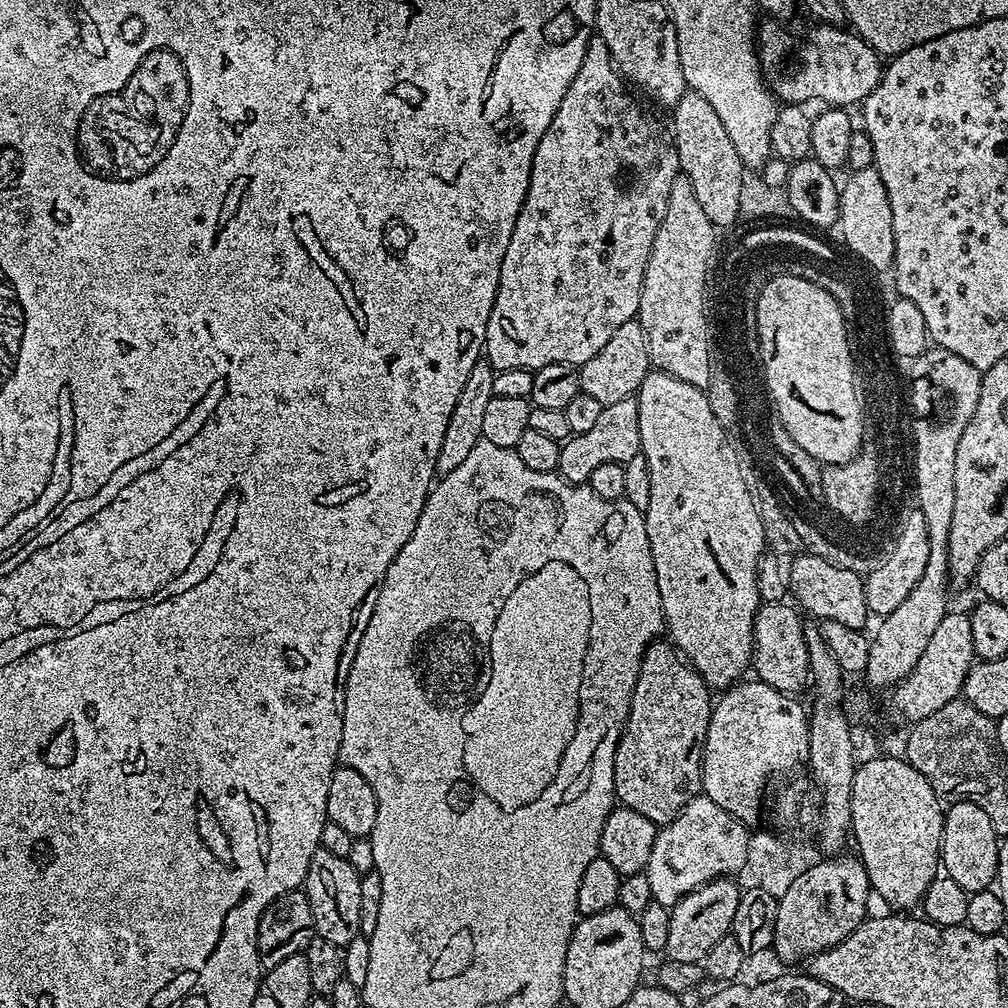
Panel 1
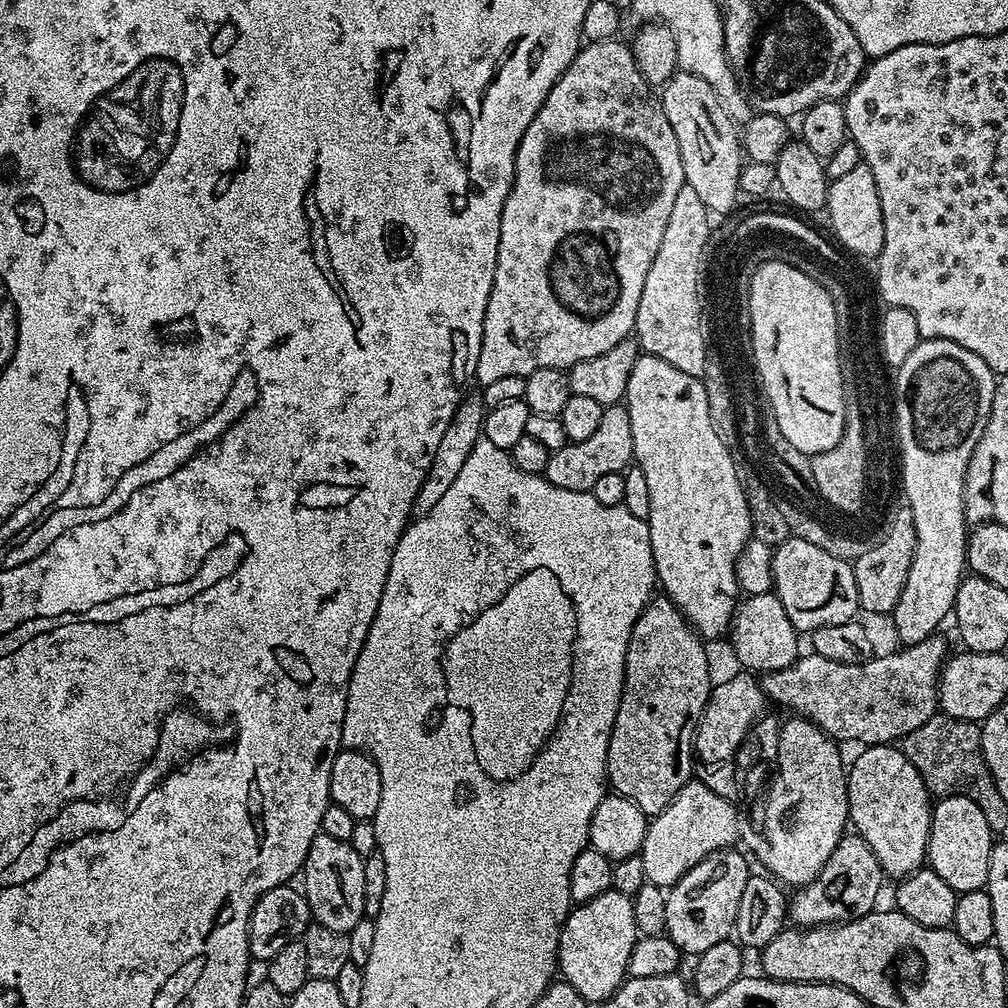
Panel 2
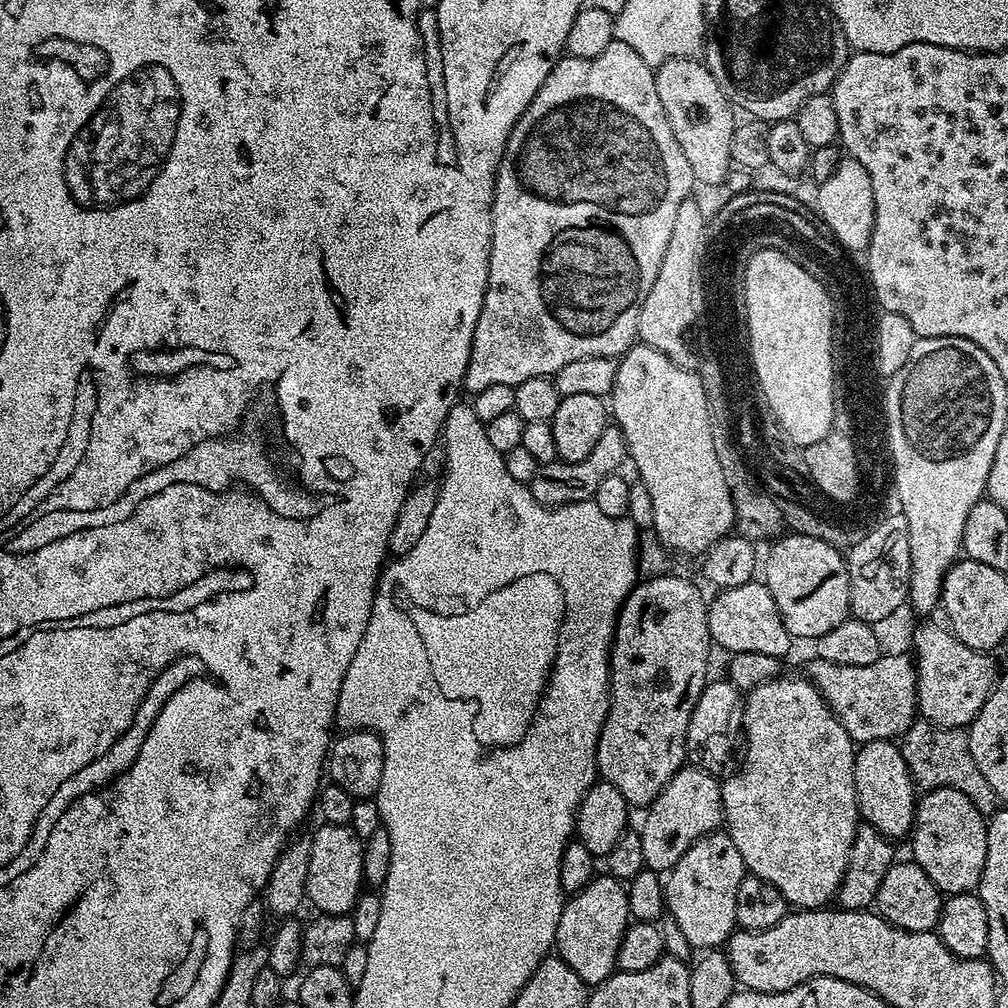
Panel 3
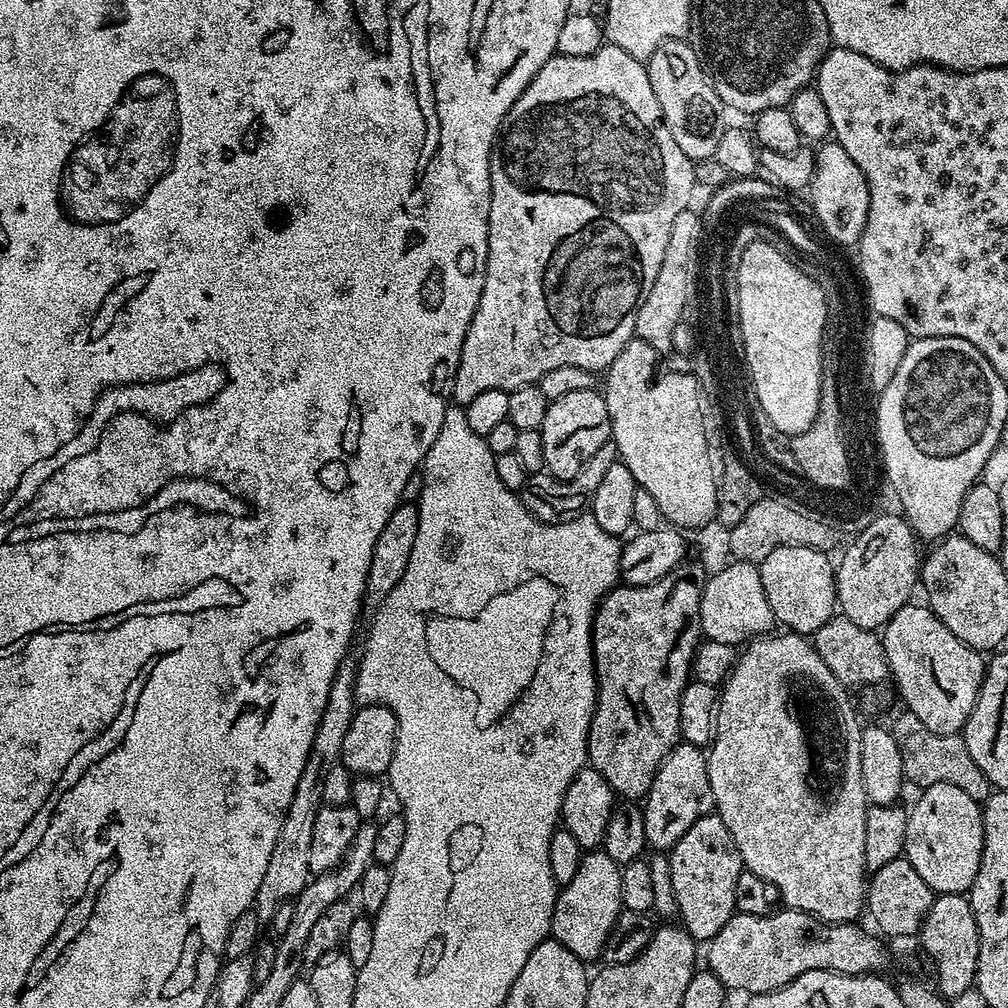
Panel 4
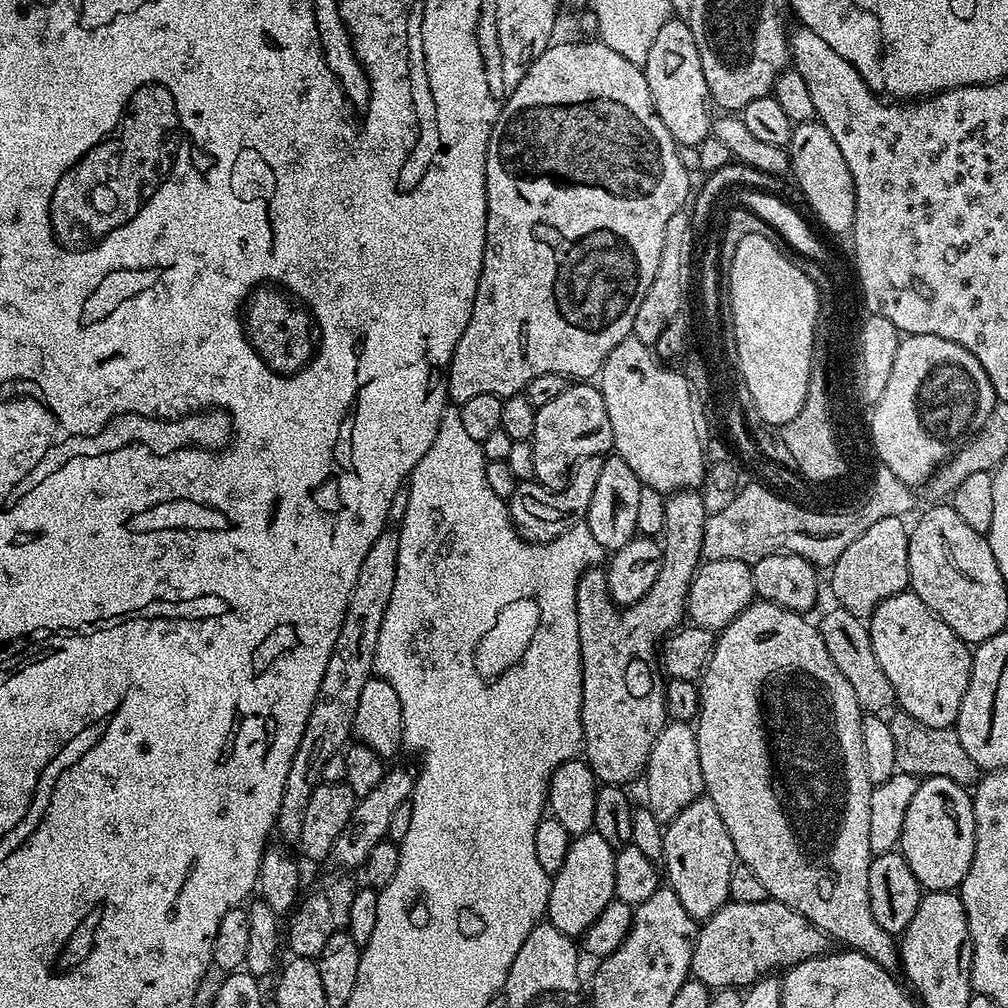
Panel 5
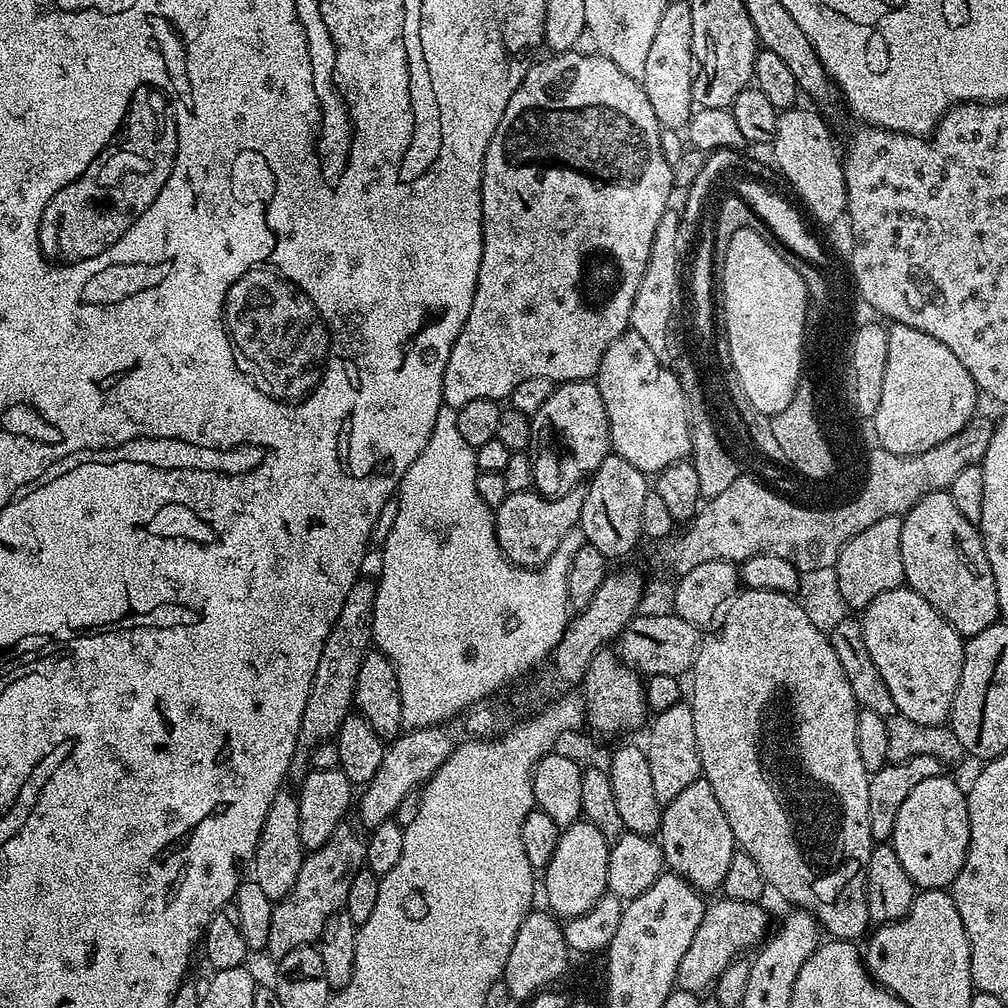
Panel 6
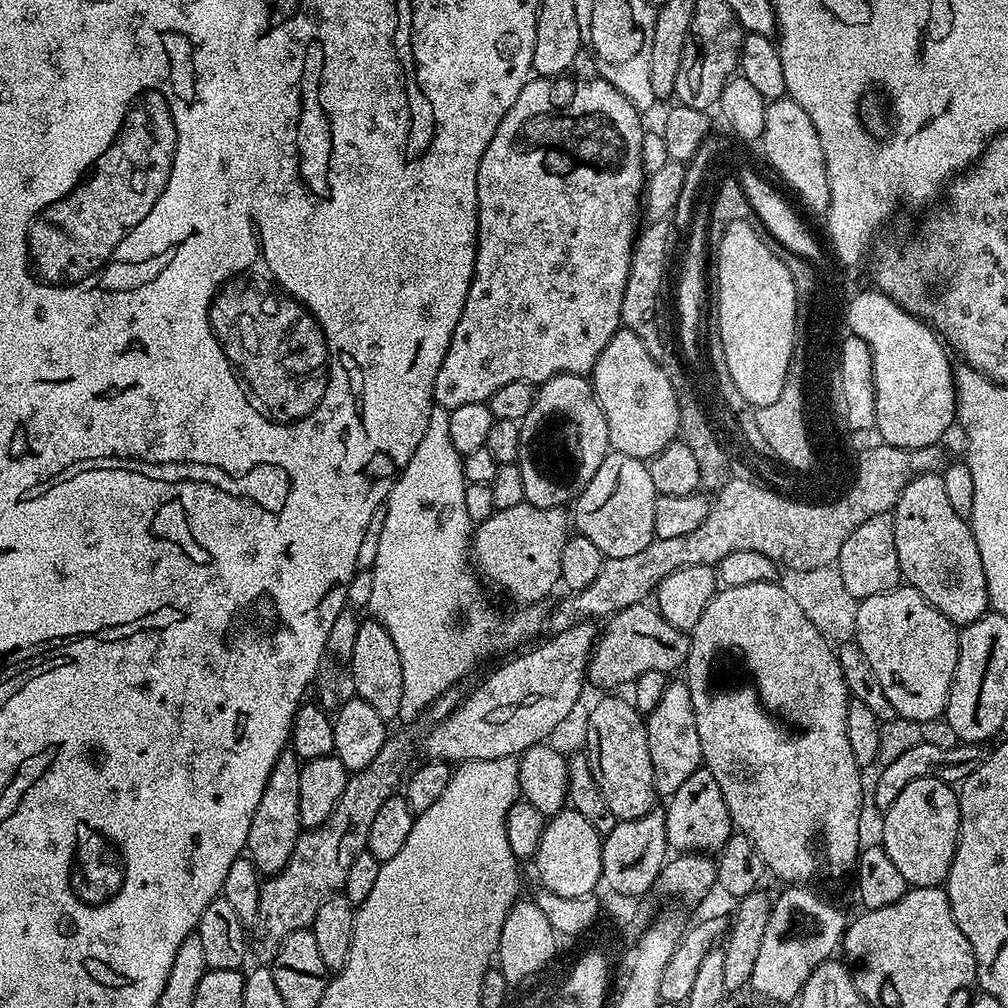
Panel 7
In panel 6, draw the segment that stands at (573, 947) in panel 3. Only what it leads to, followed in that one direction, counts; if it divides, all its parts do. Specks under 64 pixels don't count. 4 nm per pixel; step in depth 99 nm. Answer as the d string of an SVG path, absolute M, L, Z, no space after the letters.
M583 818L563 829L558 838L558 846L554 846L554 858L542 870L542 896L548 899L547 907L553 916L572 920L575 916L586 914L604 893L608 891L608 849L610 842L602 838L602 834L590 822Z

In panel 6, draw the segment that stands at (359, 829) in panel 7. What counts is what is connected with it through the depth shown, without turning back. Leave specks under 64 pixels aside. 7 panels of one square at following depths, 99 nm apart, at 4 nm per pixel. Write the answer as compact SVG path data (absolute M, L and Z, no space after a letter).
M345 822L338 825L332 837L321 848L313 848L305 855L293 888L281 900L273 903L270 914L270 938L266 949L267 955L270 954L273 958L279 958L290 954L290 950L295 948L301 948L307 944L315 945L326 926L326 918L330 918L344 908L346 894L350 894L350 882L354 882L354 874L358 874L361 868L365 867L364 855L366 854L365 837L363 835L360 837L350 824Z

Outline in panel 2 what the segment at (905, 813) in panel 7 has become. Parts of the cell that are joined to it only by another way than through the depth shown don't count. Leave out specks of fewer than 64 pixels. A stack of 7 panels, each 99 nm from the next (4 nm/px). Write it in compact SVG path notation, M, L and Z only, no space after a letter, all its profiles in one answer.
M950 795L933 803L926 864L942 882L946 882L946 886L958 894L981 891L988 883L993 843L994 833L986 822L986 814L982 814L973 800Z

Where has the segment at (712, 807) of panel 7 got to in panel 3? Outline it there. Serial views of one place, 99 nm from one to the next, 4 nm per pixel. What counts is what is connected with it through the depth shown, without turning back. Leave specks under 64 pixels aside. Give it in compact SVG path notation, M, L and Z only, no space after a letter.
M724 830L710 832L701 840L695 840L686 854L678 858L664 880L664 903L667 915L672 915L686 943L699 950L716 950L727 945L736 928L738 886L742 886L745 875L742 854L738 854L738 846L734 846Z

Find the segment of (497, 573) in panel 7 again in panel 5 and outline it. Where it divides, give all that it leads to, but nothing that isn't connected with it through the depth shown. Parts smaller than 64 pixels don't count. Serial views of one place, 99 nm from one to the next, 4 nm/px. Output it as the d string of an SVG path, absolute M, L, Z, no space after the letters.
M591 456L581 460L571 473L570 479L559 490L545 488L535 479L517 483L511 500L507 501L508 513L516 526L516 533L525 537L532 544L546 544L554 536L560 536L575 524L581 523L588 515L590 498L594 498L594 482L598 482L598 474L602 474L604 460Z

